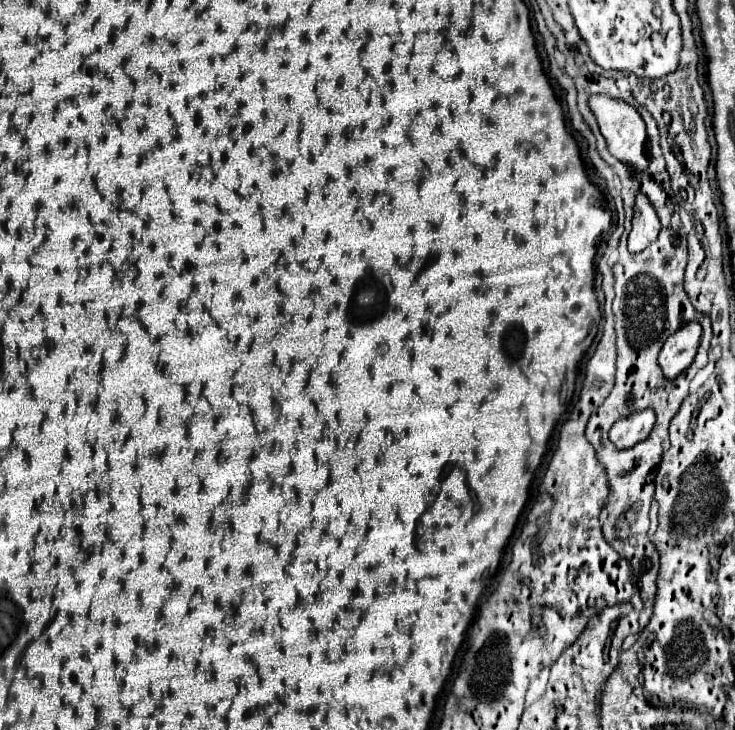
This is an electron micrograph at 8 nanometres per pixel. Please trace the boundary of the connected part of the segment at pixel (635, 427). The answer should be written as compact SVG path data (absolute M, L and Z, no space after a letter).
M643 410L643 412L631 414L613 424L613 428L609 430L609 440L611 440L611 444L615 444L617 450L631 448L631 446L643 442L651 434L653 424L655 424L653 410Z

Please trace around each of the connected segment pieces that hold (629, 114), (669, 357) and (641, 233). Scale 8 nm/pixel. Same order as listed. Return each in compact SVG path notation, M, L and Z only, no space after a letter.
M593 94L593 96L589 98L589 108L591 108L593 114L597 116L597 122L599 122L599 128L601 128L603 138L607 140L609 152L611 152L617 160L621 160L627 168L645 170L645 168L649 166L647 148L645 148L647 130L645 130L645 122L643 122L643 118L639 116L639 112L637 112L633 106L629 106L627 102L615 100L615 98L605 96L605 94Z
M687 322L665 342L663 350L659 352L659 366L667 380L677 378L683 370L687 370L693 364L701 342L701 334L703 332L699 322Z
M637 194L635 198L635 208L633 208L633 228L629 232L629 252L631 254L639 254L641 250L645 250L649 244L653 244L659 236L659 218L651 206L651 202L647 202L645 194Z

